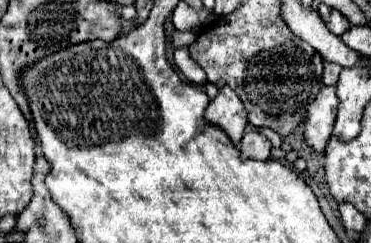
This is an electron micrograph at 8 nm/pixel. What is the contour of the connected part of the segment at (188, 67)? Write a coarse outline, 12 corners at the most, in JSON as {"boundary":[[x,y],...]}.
{"boundary":[[188,47],[176,49],[174,63],[190,83],[206,85],[206,73],[190,59]]}

